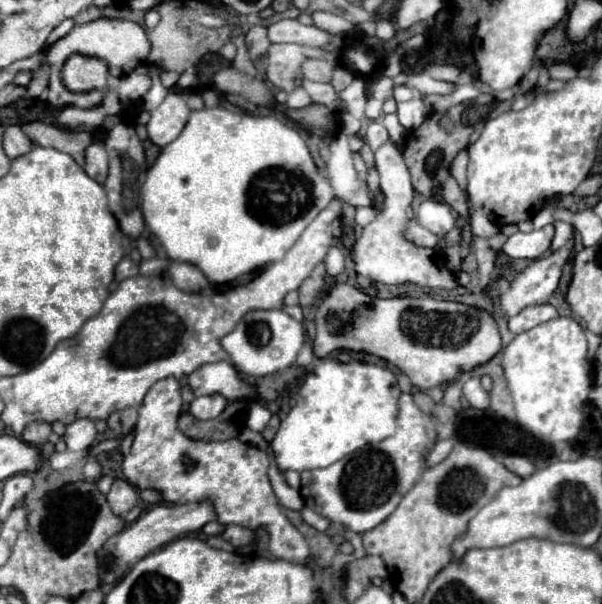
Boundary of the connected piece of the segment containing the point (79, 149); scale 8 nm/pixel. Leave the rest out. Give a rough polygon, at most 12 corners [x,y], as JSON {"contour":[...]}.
{"contour":[[45,122],[23,124],[37,146],[71,154],[79,166],[93,142],[85,130]]}

